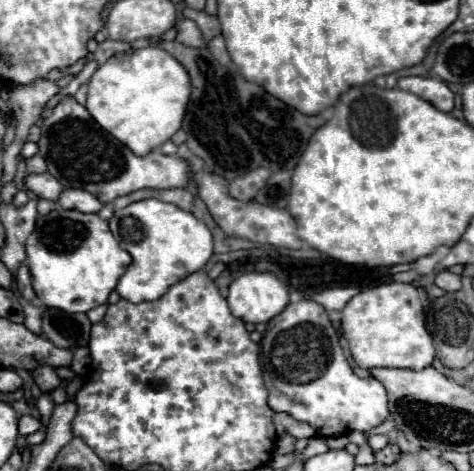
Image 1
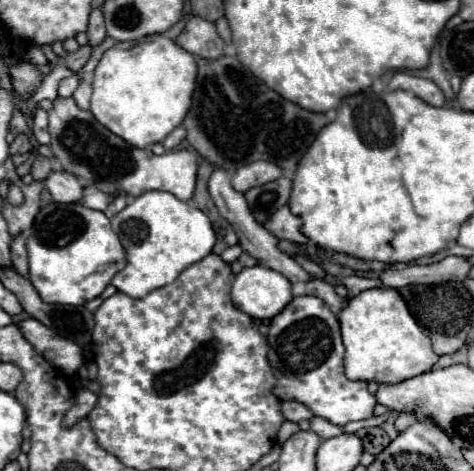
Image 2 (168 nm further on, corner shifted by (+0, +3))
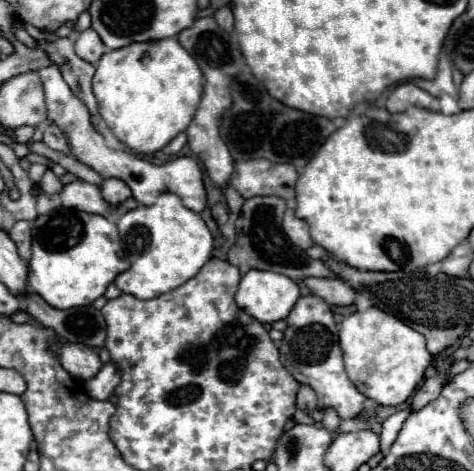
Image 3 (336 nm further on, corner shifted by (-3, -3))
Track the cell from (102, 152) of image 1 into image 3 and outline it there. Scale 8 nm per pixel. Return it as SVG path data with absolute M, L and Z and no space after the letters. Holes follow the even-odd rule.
M45 67L37 71L41 81L43 81L43 91L45 91L45 105L47 105L47 113L49 119L65 133L67 143L71 147L71 153L85 165L89 165L91 169L95 169L101 177L117 177L123 179L131 191L133 197L141 203L141 205L149 205L155 203L157 195L169 191L181 197L183 205L195 213L201 213L207 205L207 193L205 193L205 185L203 185L203 171L199 169L199 165L191 159L191 157L177 157L165 165L153 165L149 161L139 159L133 153L127 153L123 149L111 149L105 145L105 139L101 133L97 133L91 125L91 115L85 107L85 103L81 103L73 91L69 89L69 85L63 81L61 71L57 67Z

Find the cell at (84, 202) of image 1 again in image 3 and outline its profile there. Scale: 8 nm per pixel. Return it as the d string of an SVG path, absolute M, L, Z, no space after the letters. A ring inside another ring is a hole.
M103 179L101 193L109 203L123 203L125 199L131 197L127 183L121 181L121 179Z

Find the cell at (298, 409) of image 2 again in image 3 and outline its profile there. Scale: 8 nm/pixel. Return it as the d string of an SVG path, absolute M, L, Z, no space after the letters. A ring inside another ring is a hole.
M301 385L299 393L297 393L297 407L301 411L309 411L309 415L315 419L315 421L321 421L323 415L321 411L317 409L317 395L315 391L309 387L309 385Z

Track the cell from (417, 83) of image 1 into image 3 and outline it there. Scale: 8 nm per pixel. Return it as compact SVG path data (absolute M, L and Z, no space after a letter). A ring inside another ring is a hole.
M399 83L391 91L391 95L385 103L385 109L389 113L401 113L401 111L407 111L409 107L423 107L429 111L439 111L439 99L435 99L427 91L415 87L413 83Z

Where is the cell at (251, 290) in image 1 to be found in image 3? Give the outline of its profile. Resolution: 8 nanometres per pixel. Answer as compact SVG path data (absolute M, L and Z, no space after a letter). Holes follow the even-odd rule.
M249 271L241 277L235 301L257 321L275 323L287 319L299 295L299 285L287 275L273 271Z

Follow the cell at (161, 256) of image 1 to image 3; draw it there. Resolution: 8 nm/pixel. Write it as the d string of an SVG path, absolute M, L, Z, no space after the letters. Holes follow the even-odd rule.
M173 193L159 195L151 207L127 211L117 219L117 229L131 267L117 275L115 285L137 299L153 299L177 289L199 273L213 251L213 237L201 215L189 211Z

